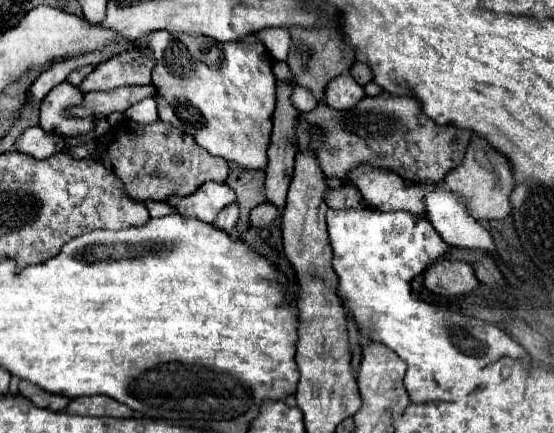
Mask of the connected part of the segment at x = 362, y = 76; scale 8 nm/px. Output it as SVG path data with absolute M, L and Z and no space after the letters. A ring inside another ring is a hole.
M356 61L356 65L350 69L350 75L352 75L362 87L372 81L372 71L370 71L370 67L368 67L366 63L358 63L358 61Z

